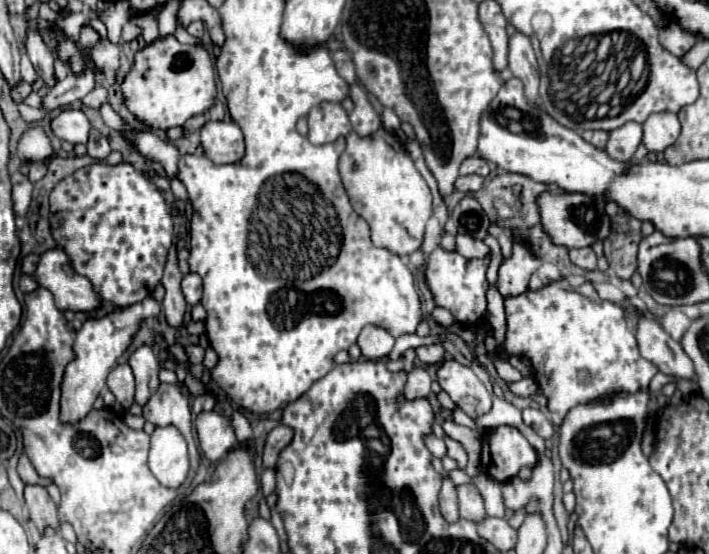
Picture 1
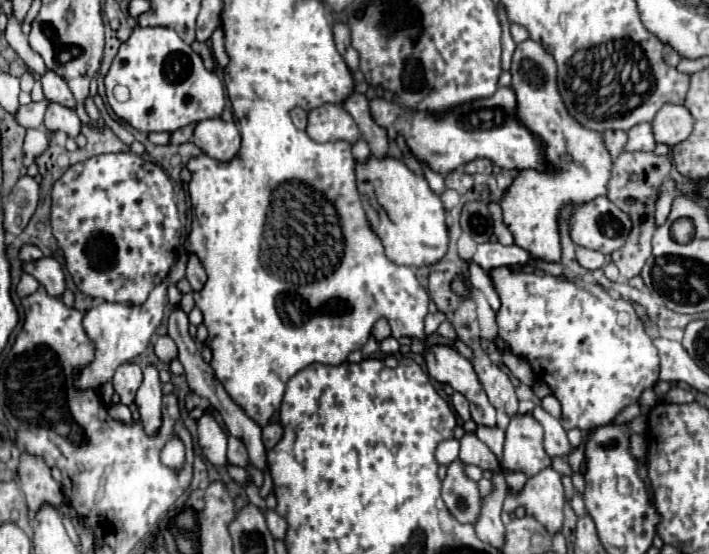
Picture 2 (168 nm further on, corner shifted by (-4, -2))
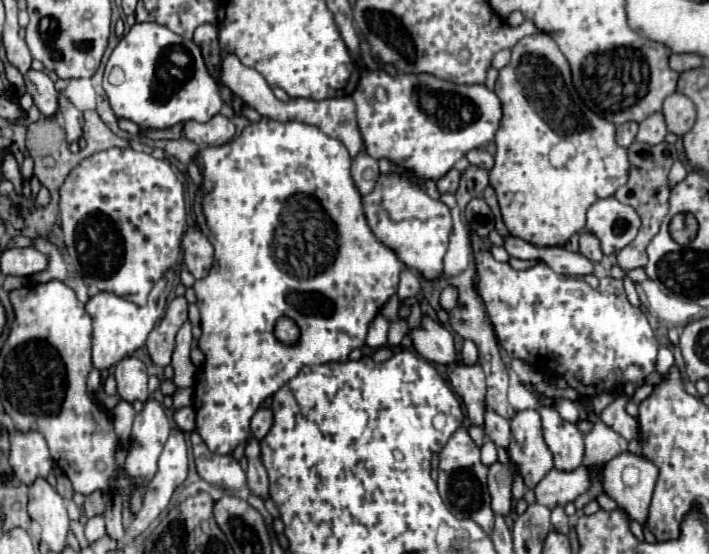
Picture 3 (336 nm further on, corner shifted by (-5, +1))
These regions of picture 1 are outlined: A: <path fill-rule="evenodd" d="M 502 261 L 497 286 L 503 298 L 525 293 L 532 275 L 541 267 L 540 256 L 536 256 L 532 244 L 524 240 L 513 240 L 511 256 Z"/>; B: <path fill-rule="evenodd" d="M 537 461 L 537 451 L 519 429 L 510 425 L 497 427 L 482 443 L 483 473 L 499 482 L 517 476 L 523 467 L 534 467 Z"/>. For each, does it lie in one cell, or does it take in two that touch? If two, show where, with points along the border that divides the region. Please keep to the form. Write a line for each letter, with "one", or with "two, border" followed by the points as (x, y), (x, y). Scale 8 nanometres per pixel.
A: one
B: one

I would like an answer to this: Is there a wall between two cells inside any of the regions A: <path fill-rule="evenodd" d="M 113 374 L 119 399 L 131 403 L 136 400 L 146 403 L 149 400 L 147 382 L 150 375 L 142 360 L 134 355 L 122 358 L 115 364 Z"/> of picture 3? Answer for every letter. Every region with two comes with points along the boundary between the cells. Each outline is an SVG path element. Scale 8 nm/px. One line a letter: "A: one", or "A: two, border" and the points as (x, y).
A: one

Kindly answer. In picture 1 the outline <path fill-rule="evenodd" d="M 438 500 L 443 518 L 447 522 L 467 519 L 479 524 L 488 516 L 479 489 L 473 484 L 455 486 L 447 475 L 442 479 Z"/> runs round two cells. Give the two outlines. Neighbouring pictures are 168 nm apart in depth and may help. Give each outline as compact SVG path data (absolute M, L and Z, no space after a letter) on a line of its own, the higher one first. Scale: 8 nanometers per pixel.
M447 475L442 479L442 487L438 494L440 510L447 522L454 523L460 520L458 493L455 483Z
M473 484L459 485L456 488L460 518L479 524L488 516L481 492Z

